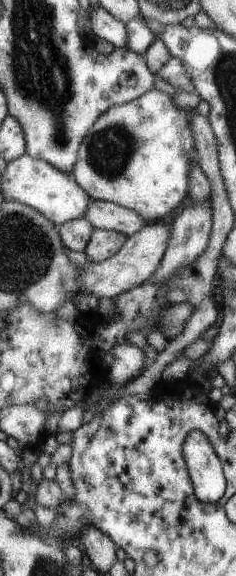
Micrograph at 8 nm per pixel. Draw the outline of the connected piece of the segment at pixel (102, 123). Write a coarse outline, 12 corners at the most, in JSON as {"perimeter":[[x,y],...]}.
{"perimeter":[[168,92],[108,108],[71,175],[94,200],[164,221],[198,163]]}

